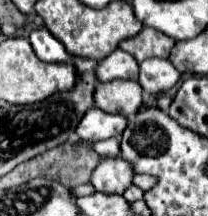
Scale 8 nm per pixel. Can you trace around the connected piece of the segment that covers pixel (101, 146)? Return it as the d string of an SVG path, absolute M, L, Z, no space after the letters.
M115 137L96 142L93 148L102 157L116 157L120 153L120 143Z

